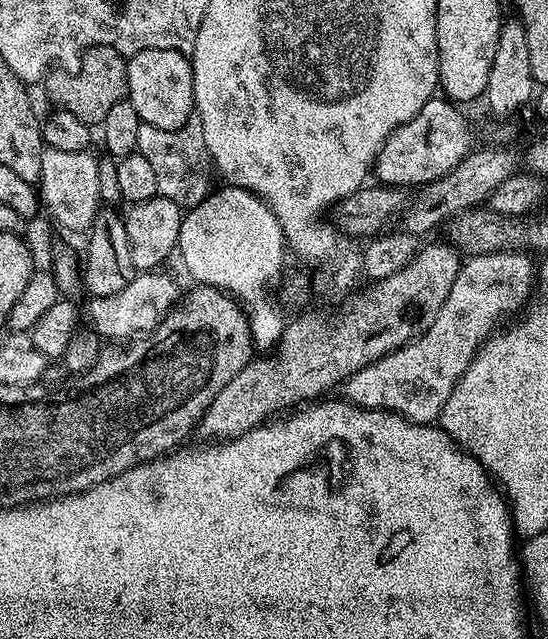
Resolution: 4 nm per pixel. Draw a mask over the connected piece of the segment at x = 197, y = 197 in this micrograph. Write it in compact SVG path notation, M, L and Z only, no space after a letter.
M192 114L189 122L177 130L157 130L157 126L140 123L137 130L137 150L151 163L157 178L159 195L177 202L186 210L195 208L213 190L211 155L201 134L201 118Z

